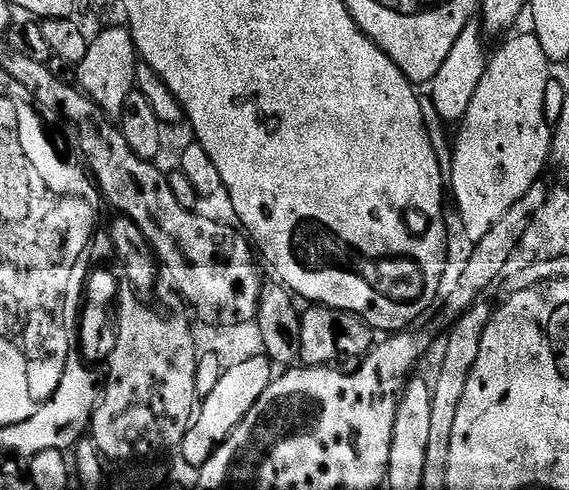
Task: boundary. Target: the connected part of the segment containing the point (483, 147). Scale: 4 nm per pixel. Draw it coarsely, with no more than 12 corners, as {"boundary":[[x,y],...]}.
{"boundary":[[507,36],[457,126],[470,243],[543,176],[552,63]]}

